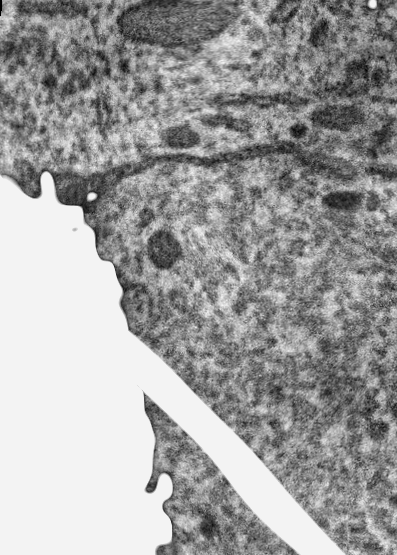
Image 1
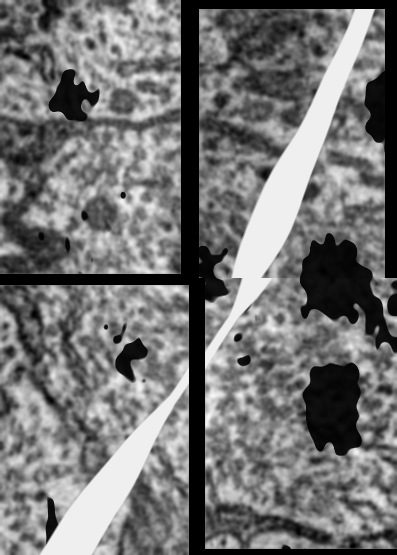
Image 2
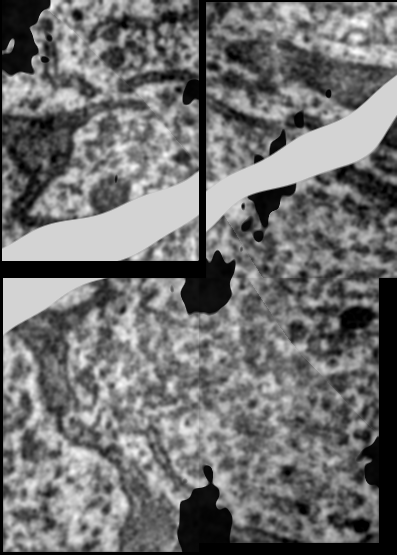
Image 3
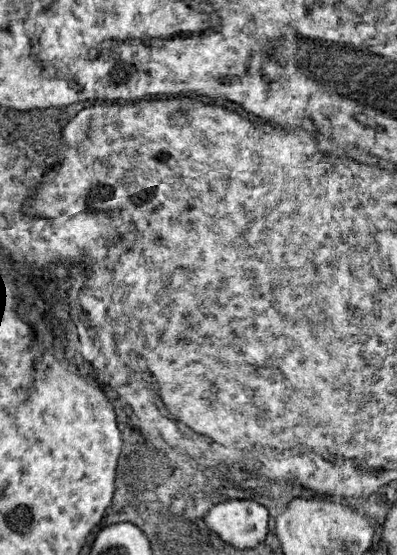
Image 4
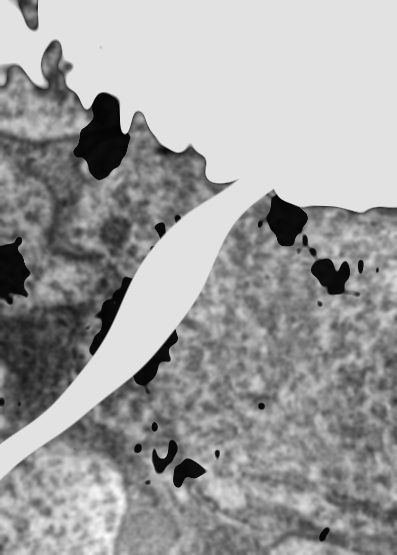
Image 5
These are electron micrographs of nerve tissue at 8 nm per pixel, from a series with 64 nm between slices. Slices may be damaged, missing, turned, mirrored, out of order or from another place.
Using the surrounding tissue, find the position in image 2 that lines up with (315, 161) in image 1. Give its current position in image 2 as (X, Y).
(243, 130)

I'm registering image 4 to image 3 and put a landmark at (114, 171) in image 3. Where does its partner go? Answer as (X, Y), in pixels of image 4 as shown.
(101, 175)

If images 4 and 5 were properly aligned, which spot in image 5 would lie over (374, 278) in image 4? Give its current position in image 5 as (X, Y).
(366, 301)

